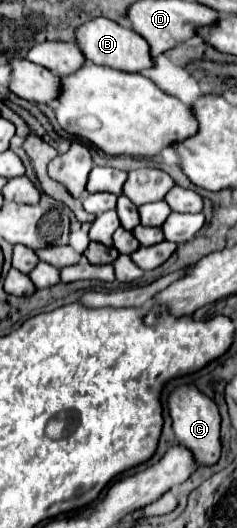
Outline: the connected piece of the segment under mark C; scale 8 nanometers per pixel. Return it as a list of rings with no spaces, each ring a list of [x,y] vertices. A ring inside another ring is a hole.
[[[194,385],[176,387],[170,393],[168,399],[170,417],[172,417],[172,429],[176,433],[176,439],[192,453],[194,461],[198,465],[214,465],[220,459],[220,413],[216,403],[200,393]]]

